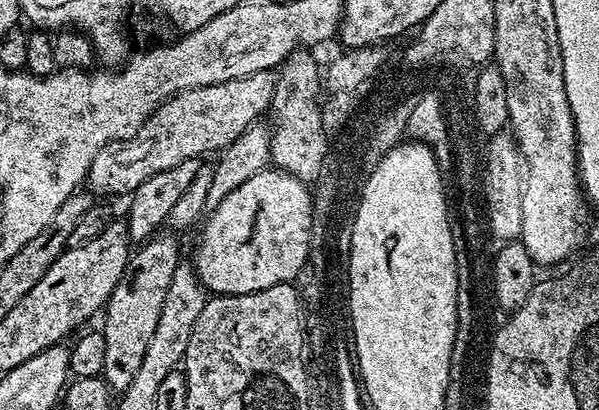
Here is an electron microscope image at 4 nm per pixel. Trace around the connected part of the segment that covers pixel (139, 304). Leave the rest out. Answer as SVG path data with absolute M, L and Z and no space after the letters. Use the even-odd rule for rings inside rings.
M169 234L162 238L154 236L130 253L127 268L105 304L103 333L107 349L103 360L103 377L110 391L126 390L131 380L135 380L135 372L139 372L139 364L143 364L143 356L147 356L147 344L151 336L155 336L159 312L163 312L167 288L171 288L171 276L175 276L175 268L179 265L177 242L172 238L174 235Z

